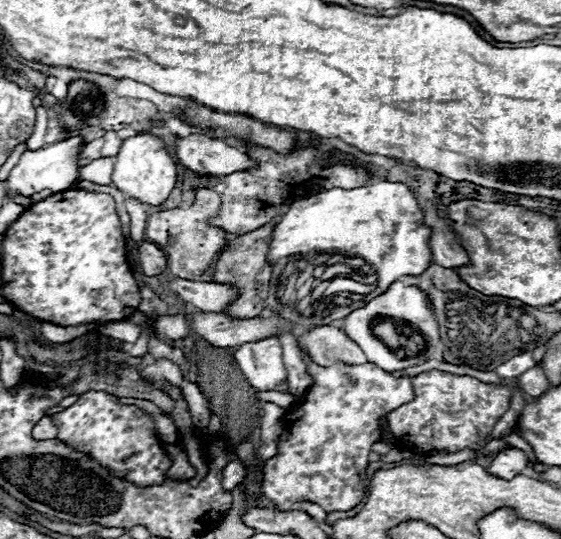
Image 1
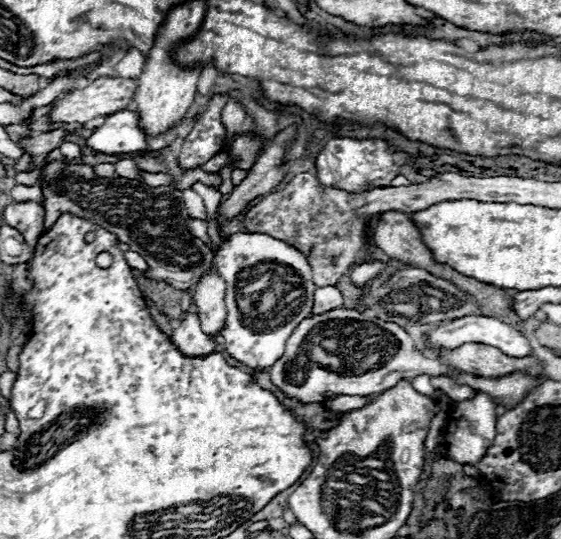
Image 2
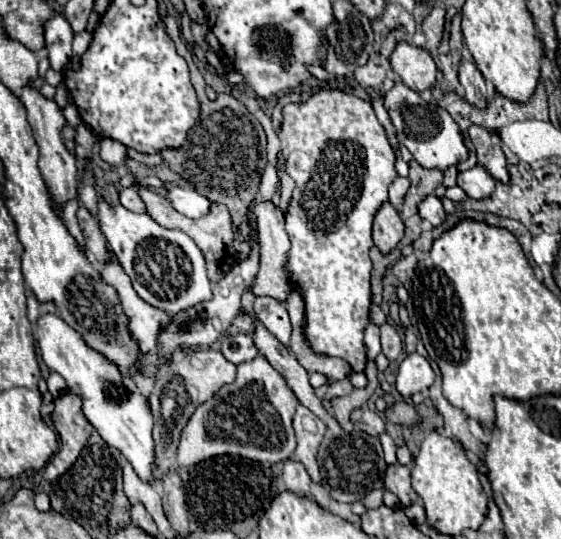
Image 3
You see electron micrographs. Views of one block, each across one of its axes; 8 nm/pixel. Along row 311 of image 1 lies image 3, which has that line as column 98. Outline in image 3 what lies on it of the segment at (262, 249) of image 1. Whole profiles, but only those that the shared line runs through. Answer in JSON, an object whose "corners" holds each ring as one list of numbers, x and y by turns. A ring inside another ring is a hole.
{"corners":[[80,206,78,210,78,224,84,232,84,250,88,250,88,254,100,262,100,264,106,264,110,262,110,250,108,250,108,244,106,244,106,238,98,226,98,220,84,208]]}

